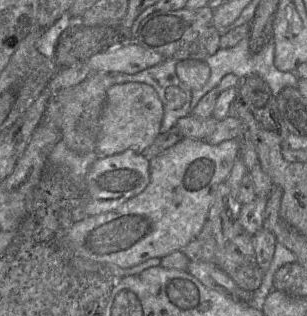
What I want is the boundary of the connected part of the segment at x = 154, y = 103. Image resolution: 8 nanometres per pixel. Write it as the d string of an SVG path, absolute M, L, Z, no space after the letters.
M138 82L114 84L107 90L100 116L96 151L106 157L126 150L143 154L159 136L163 118L163 104L152 86Z

